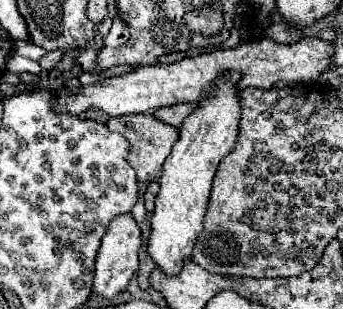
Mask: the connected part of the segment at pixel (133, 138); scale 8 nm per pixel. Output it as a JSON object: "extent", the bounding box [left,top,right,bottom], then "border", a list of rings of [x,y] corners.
{"extent":[107,113,177,183],"border":[[[137,113],[137,115],[123,115],[123,117],[111,117],[107,121],[107,127],[111,131],[121,133],[129,143],[131,143],[131,151],[127,155],[127,161],[131,163],[131,167],[137,171],[137,179],[141,183],[149,183],[149,181],[159,181],[161,171],[163,171],[163,161],[169,157],[171,147],[177,141],[177,127],[171,127],[159,119],[155,119],[155,115],[151,113]]]}

